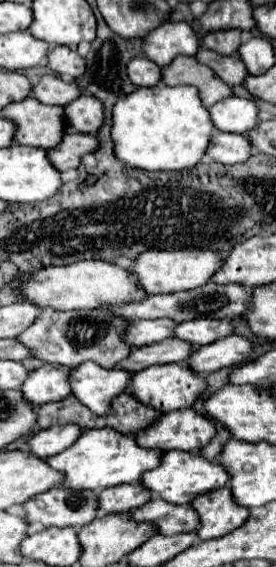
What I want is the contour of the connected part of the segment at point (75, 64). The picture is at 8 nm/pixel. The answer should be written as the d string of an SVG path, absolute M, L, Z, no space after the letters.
M56 46L56 48L50 50L50 54L48 54L48 66L50 66L56 74L60 74L62 78L74 80L74 78L78 78L80 74L84 74L86 62L84 62L84 58L82 58L76 50L72 50L72 48L68 48L68 46Z

